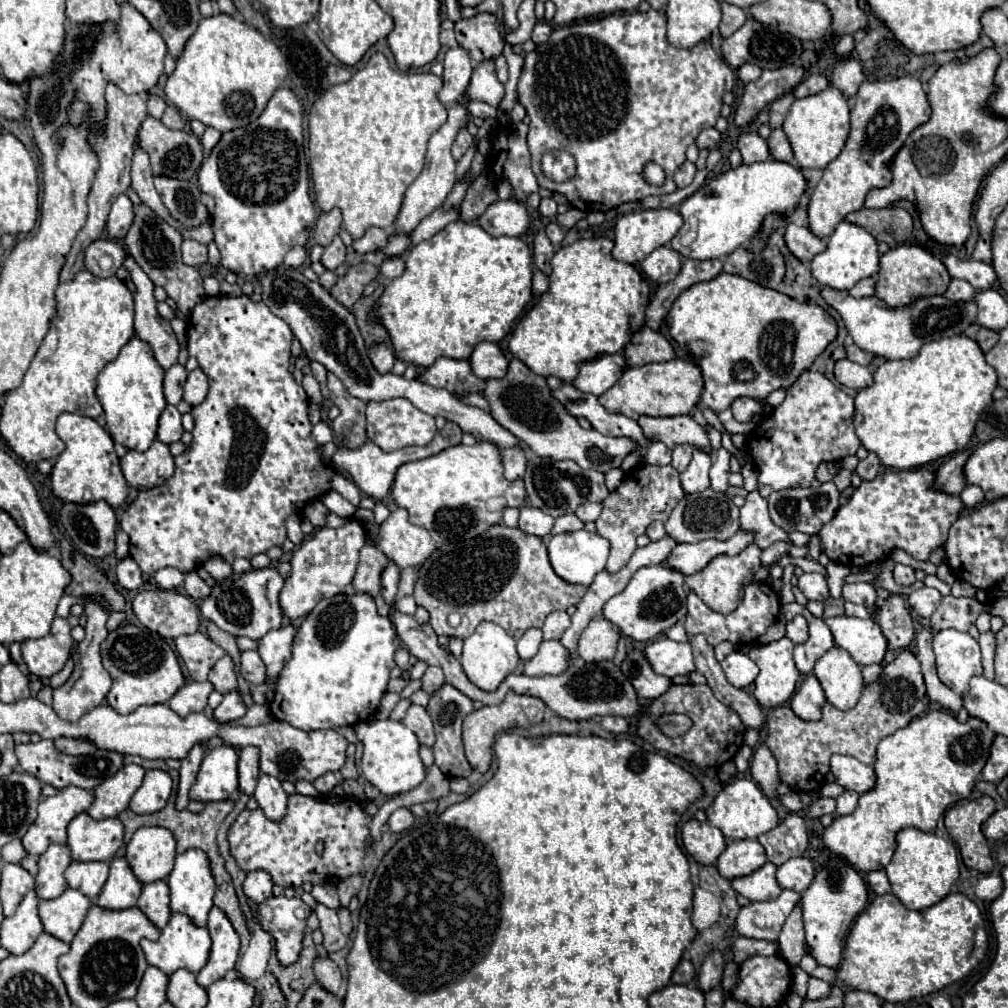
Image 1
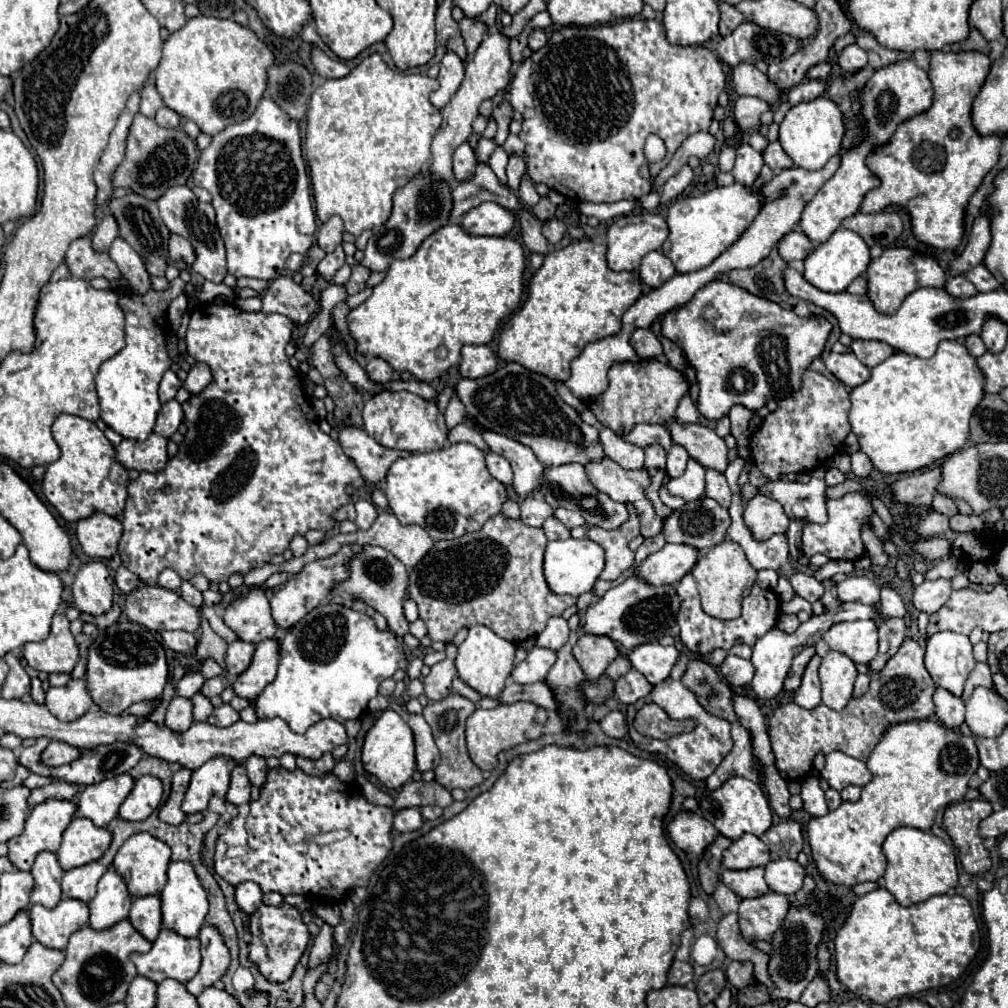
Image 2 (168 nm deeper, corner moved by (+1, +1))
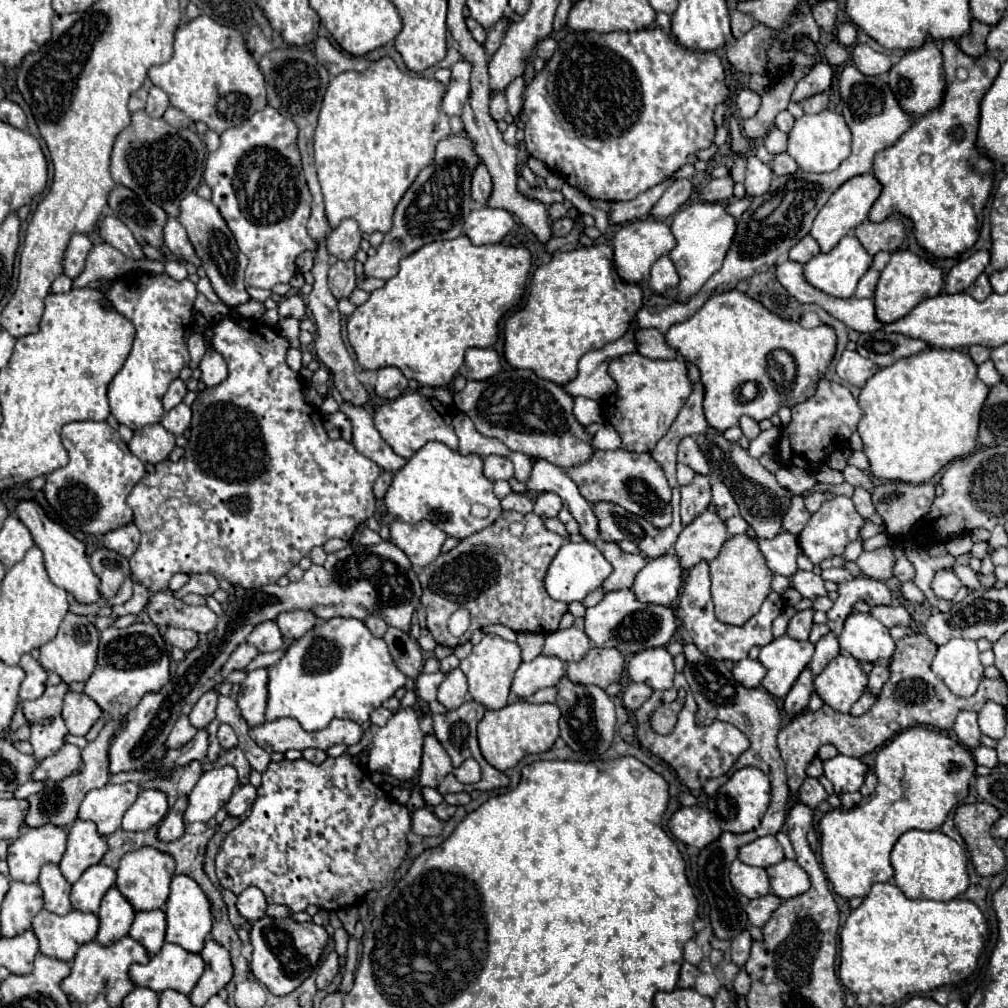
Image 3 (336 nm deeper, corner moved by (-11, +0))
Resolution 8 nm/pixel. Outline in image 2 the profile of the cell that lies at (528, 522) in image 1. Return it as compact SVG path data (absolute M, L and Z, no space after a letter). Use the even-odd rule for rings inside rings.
M537 495L523 499L521 503L521 521L529 527L543 527L545 519L553 515L553 509Z

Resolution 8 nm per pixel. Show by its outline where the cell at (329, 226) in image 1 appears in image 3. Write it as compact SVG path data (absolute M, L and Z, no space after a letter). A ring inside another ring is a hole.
M347 218L343 220L331 234L327 236L327 248L329 254L333 254L339 260L351 260L355 258L361 242L361 230L357 228L357 222Z

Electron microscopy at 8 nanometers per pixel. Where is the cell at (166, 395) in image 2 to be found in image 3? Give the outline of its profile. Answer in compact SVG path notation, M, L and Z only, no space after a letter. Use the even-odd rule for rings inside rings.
M177 378L177 380L173 380L171 382L171 386L167 388L167 392L165 392L165 396L163 396L163 410L165 412L169 412L171 408L175 408L179 402L183 402L183 398L185 398L185 394L187 394L187 386L185 386L185 382L181 380L181 378Z

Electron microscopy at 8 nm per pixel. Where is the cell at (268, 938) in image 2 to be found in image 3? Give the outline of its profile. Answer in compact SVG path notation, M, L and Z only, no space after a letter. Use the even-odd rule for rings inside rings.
M263 916L257 922L253 922L249 936L253 944L251 972L261 984L267 986L271 994L277 994L277 996L291 994L311 976L329 942L327 930L323 926L317 926L315 922L301 924L291 918L275 920L269 916Z

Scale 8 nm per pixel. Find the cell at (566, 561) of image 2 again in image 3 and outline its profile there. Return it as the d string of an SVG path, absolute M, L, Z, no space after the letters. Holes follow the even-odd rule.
M565 542L557 556L553 558L547 574L543 576L543 586L547 590L547 594L553 598L553 600L559 600L559 602L565 602L565 604L571 604L571 602L581 602L589 592L597 590L603 580L611 574L611 564L605 560L605 556L589 542Z

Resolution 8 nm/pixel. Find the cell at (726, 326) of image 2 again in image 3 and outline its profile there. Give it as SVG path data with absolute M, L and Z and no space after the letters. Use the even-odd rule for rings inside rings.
M729 290L711 296L691 318L673 324L665 334L665 340L673 350L677 350L677 354L681 354L693 366L697 366L705 392L705 418L707 424L717 432L725 432L727 428L737 426L741 416L751 416L753 420L761 422L777 414L781 404L791 408L809 400L815 394L817 382L827 372L827 366L831 364L835 354L835 330L831 326L821 324L813 330L805 330L799 322L779 318L777 314L769 312L763 304L757 304L757 300L749 298L739 290ZM745 382L757 384L757 396L749 402L741 402L741 386Z

